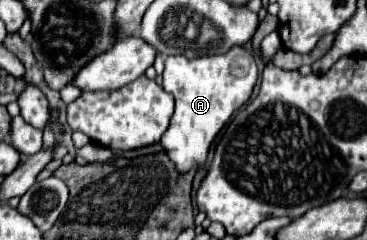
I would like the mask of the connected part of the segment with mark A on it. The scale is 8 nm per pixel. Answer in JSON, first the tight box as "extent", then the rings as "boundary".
{"extent":[162,47,258,171],"boundary":[[[232,47],[224,55],[204,55],[196,59],[188,59],[184,55],[178,57],[166,57],[164,67],[164,89],[174,95],[174,115],[170,119],[168,129],[162,135],[162,147],[170,153],[170,159],[176,163],[178,171],[188,171],[192,167],[202,167],[210,149],[210,143],[218,135],[218,131],[224,127],[224,123],[232,117],[236,109],[240,109],[252,95],[252,89],[258,79],[258,69],[252,53],[244,47]]]}

